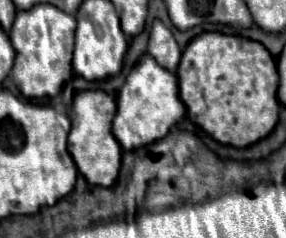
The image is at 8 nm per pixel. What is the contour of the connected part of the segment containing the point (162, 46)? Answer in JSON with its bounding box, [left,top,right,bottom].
[148,19,180,71]

